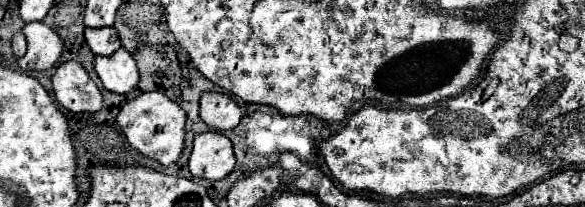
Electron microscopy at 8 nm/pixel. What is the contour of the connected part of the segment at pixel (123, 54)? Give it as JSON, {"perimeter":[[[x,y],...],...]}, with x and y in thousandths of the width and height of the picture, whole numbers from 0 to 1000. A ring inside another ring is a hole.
{"perimeter":[[[210,227],[186,275],[162,275],[162,343],[183,440],[217,459],[238,401],[238,343],[224,256]]]}

